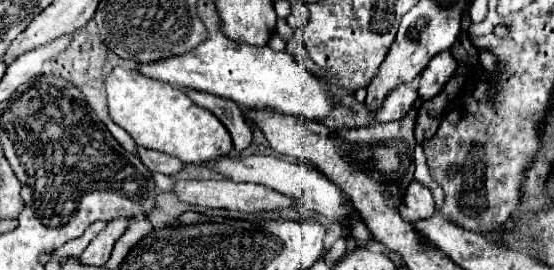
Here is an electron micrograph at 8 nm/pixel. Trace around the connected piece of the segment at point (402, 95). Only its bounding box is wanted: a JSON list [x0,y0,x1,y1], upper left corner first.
[374,84,418,122]

